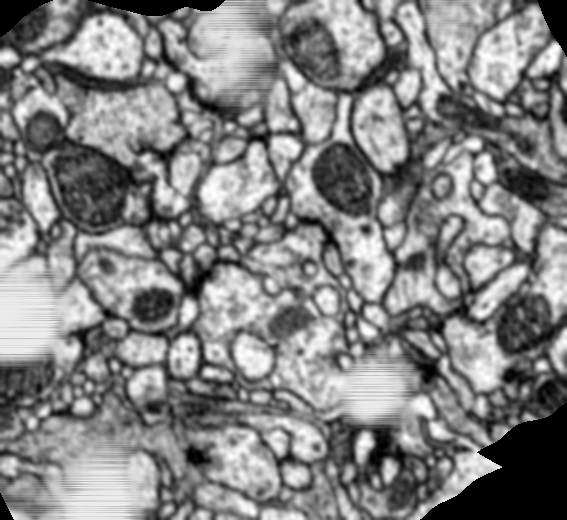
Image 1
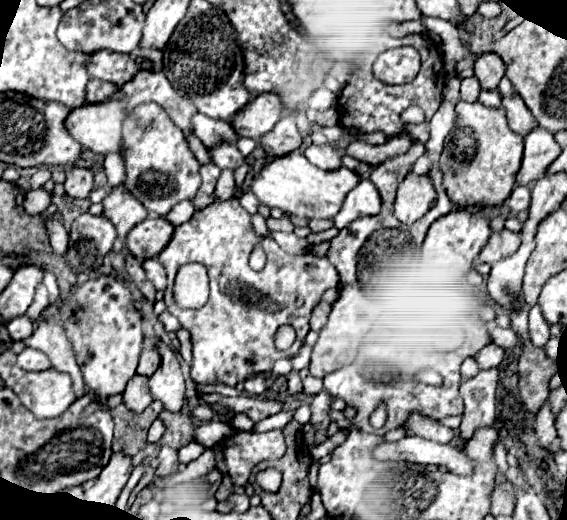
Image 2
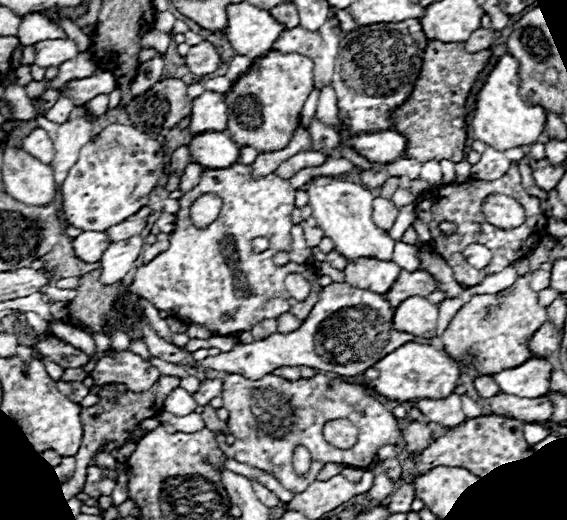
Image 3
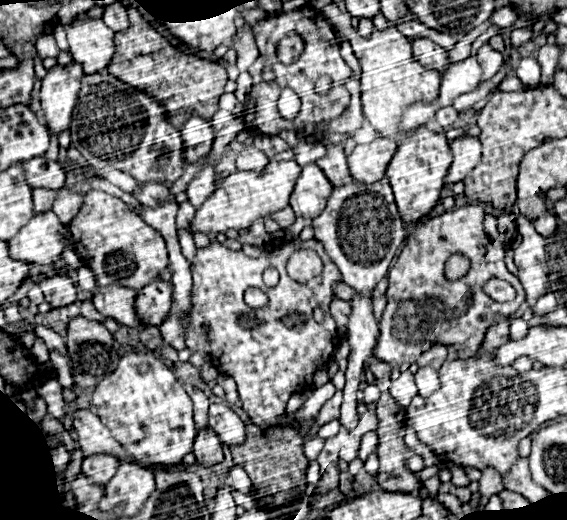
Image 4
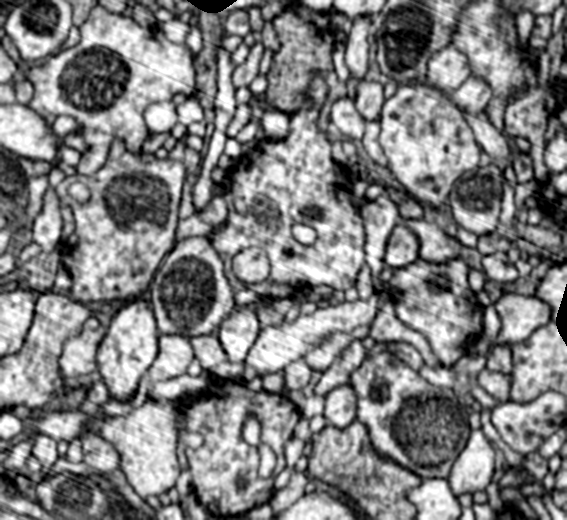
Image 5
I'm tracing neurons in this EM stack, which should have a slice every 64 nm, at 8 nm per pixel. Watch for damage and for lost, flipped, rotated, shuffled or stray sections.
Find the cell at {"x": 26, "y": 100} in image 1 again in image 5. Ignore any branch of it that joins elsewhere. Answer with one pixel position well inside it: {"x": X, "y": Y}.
{"x": 437, "y": 505}

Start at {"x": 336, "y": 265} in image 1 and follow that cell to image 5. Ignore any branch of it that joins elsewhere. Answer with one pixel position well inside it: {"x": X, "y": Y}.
{"x": 215, "y": 214}

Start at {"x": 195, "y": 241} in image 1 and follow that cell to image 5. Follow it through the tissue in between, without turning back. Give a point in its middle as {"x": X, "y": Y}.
{"x": 410, "y": 356}

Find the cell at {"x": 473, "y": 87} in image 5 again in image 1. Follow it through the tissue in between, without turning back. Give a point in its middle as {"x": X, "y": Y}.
{"x": 199, "y": 519}

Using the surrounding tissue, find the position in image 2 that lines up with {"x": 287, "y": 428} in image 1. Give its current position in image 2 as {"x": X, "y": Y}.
{"x": 162, "y": 363}

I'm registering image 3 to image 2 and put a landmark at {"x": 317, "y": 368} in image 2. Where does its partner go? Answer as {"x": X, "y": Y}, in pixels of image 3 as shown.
{"x": 228, "y": 358}

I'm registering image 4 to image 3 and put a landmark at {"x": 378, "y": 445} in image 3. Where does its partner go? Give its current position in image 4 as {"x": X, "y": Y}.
{"x": 478, "y": 233}

